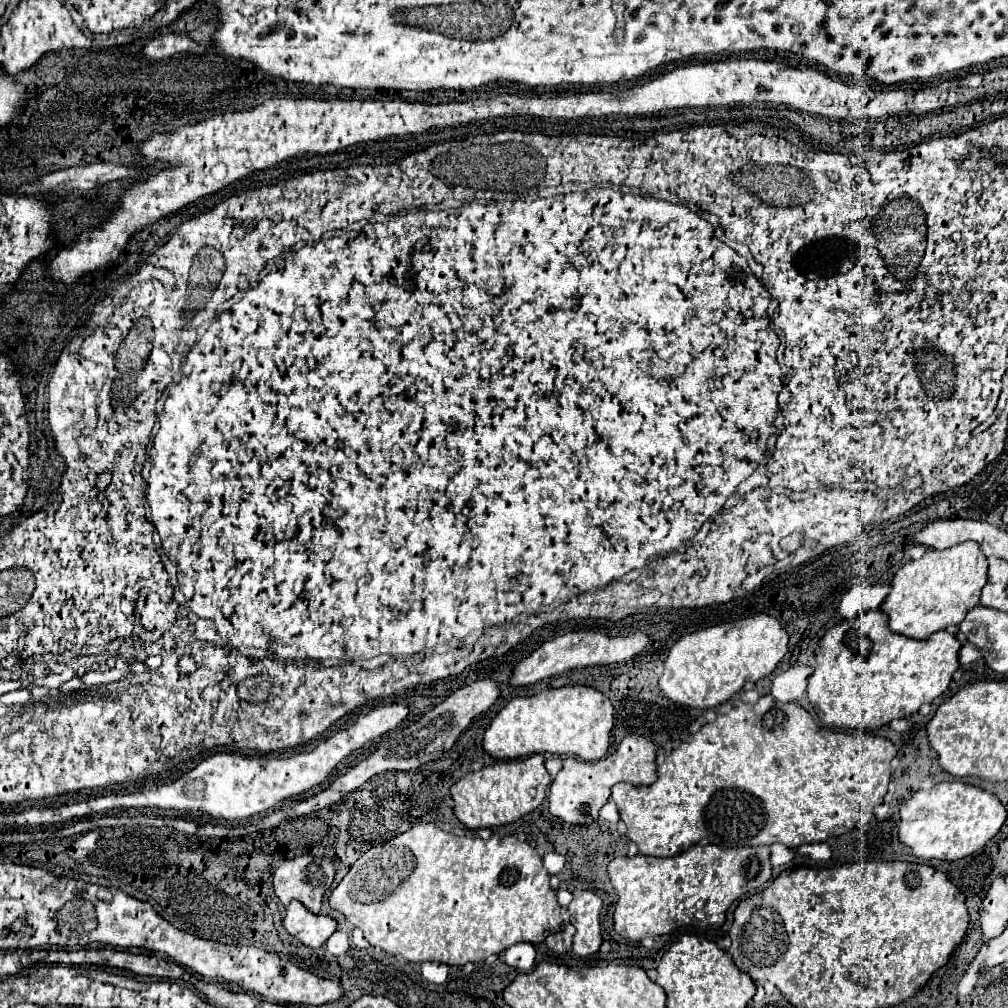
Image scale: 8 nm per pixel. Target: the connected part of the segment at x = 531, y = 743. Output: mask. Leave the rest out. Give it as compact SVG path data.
M589 686L551 688L535 696L513 698L489 724L483 748L495 758L523 758L531 754L579 756L581 760L601 760L609 748L613 728L613 706L599 690Z

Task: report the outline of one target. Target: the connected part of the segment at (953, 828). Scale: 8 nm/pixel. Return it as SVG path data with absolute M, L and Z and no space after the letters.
M939 782L931 792L915 792L899 810L899 840L917 858L959 860L981 850L1003 826L1005 808L991 792L963 782Z

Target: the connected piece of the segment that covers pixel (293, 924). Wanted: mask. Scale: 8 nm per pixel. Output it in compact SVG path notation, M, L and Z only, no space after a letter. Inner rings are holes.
M297 900L285 908L283 926L293 938L297 938L301 944L309 948L321 948L327 942L327 938L337 930L337 922L333 918L311 914Z

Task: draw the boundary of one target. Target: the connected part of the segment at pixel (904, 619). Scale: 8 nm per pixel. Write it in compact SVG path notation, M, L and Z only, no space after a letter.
M963 542L947 550L929 550L921 560L901 566L893 580L891 592L881 604L889 618L889 628L909 638L927 638L951 624L959 624L963 616L979 604L979 594L987 584L987 558L975 542Z

